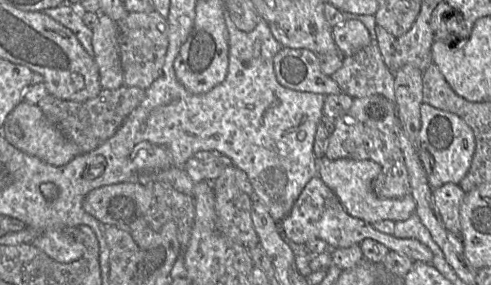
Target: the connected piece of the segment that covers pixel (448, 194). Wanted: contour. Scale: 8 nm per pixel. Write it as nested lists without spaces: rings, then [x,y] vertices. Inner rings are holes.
[[[447,183],[434,190],[433,199],[442,221],[450,232],[461,237],[461,204],[466,193],[460,184]]]

